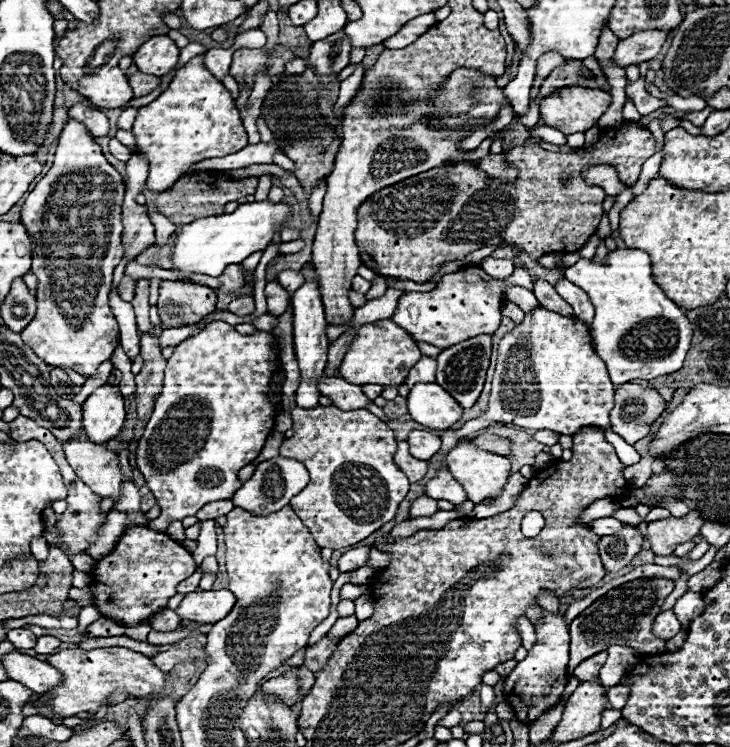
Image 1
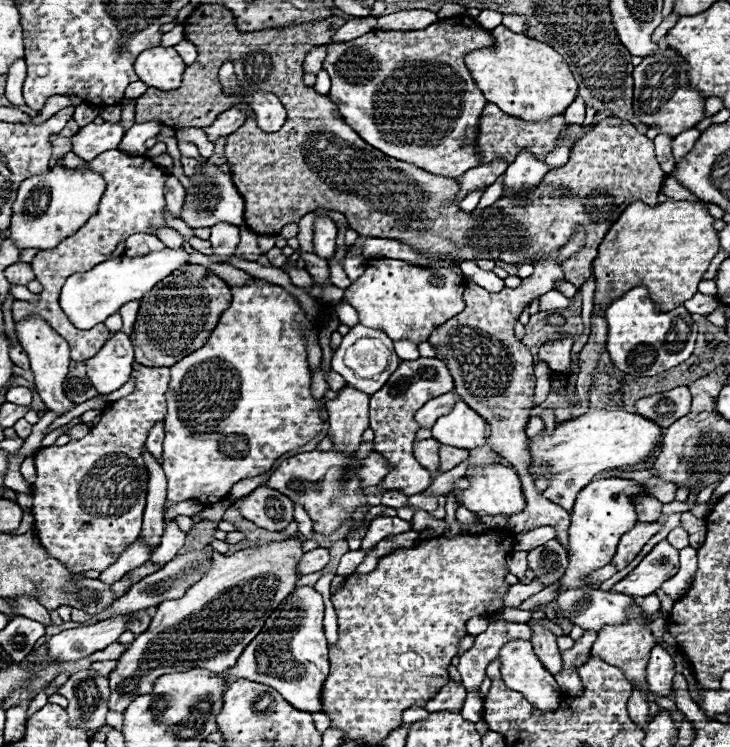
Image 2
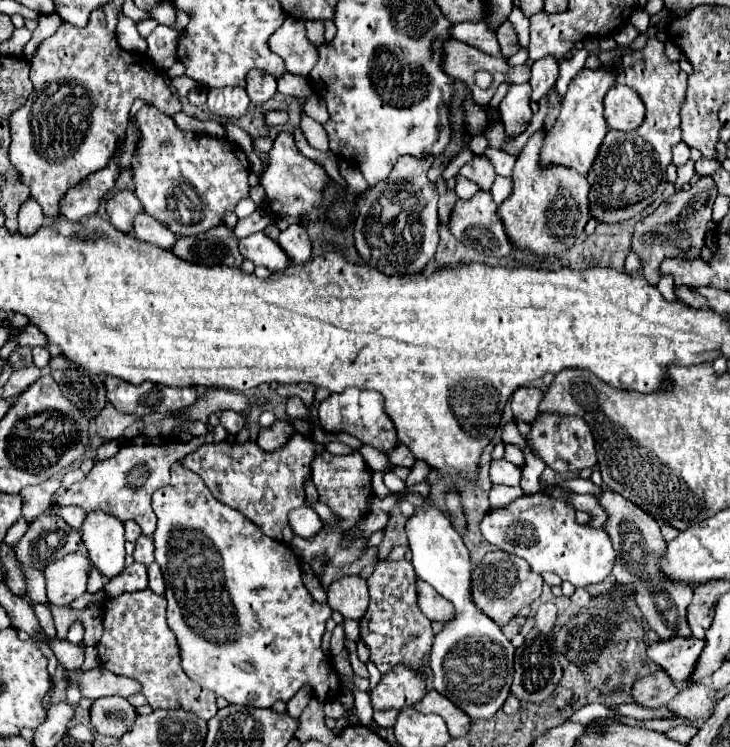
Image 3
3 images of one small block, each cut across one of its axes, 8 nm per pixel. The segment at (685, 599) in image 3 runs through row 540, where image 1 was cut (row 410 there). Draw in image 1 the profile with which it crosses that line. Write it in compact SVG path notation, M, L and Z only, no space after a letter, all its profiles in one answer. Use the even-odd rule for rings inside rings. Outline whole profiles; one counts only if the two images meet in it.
M622 384L616 388L614 408L610 412L612 430L628 444L636 444L648 432L654 420L666 410L666 400L654 390L640 384Z

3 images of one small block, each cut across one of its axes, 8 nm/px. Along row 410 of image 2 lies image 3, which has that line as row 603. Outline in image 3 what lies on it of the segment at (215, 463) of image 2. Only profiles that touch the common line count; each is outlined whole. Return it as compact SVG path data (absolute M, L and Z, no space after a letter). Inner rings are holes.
M178 462L172 466L170 484L154 492L152 508L158 516L158 528L152 536L152 540L154 540L154 558L160 564L160 570L162 570L164 582L166 582L166 600L168 600L166 618L168 618L170 630L176 634L176 642L178 642L178 648L180 648L180 664L182 664L186 676L190 680L198 682L202 688L212 690L216 696L224 696L230 704L240 704L240 706L268 708L278 700L288 702L304 686L310 686L314 696L322 702L326 702L330 698L336 698L338 692L340 692L340 678L332 670L328 656L320 648L320 640L322 640L322 634L326 630L326 620L330 618L332 610L326 604L318 604L312 598L312 594L306 590L306 586L302 584L302 572L300 572L300 566L298 566L298 562L300 562L298 556L292 554L292 550L286 544L282 544L274 538L268 538L250 518L246 518L244 514L236 512L234 508L218 502L212 496L212 492L208 490L208 486L202 482L202 478L198 478L198 474L186 470Z

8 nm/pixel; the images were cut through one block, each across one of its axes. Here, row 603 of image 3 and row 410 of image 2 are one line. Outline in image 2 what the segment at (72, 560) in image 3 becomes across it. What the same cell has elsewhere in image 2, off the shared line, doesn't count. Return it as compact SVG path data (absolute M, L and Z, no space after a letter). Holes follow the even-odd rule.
M30 316L28 320L16 324L16 334L20 338L20 346L26 350L26 354L30 356L32 362L32 372L34 372L34 382L36 382L36 390L42 398L42 402L46 404L48 410L56 412L58 416L64 416L66 412L70 412L76 404L72 400L68 400L68 396L64 394L64 380L68 374L68 364L70 364L70 348L68 342L58 336L42 318L38 316Z

